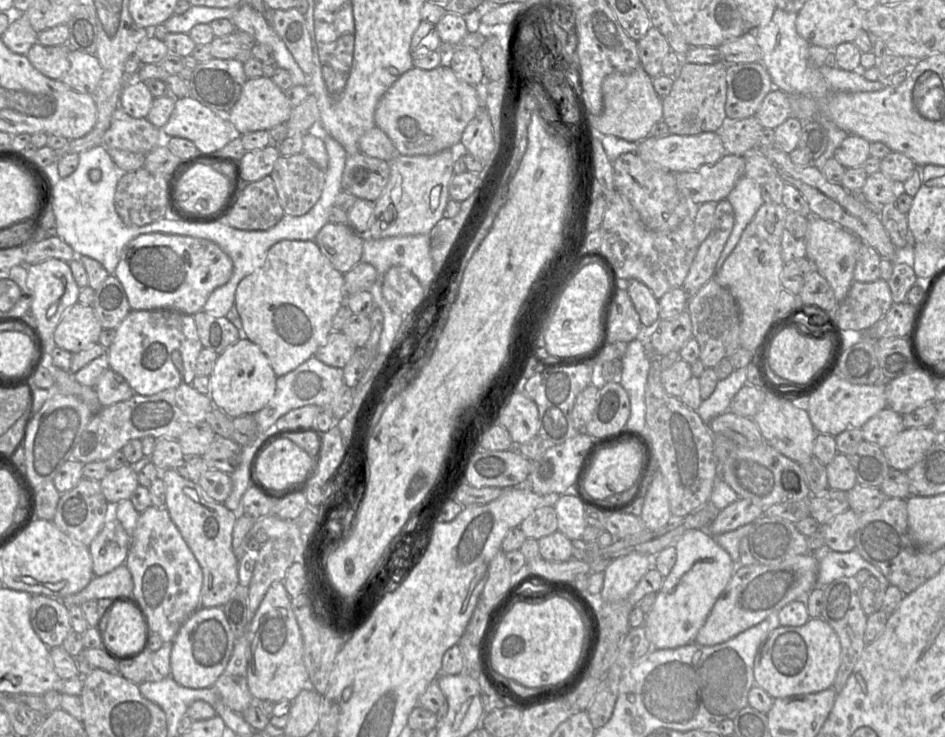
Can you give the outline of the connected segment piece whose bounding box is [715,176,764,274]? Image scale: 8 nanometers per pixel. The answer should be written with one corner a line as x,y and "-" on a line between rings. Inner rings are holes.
743,176
726,198
734,209
735,223
716,263
715,274
722,268
725,260
736,247
744,229
764,204
761,187
754,180

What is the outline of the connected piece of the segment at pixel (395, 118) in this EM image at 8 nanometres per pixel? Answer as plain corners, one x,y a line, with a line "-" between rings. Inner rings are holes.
448,65
432,70
411,68
383,95
375,110
375,124
392,140
401,155
434,155
445,149
457,149
467,125
483,107
483,93
479,87
459,79

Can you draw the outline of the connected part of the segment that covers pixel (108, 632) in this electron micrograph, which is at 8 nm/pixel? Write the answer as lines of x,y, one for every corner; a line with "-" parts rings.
122,602
108,607
95,627
100,631
102,646
117,656
132,654
142,646
143,623
130,603

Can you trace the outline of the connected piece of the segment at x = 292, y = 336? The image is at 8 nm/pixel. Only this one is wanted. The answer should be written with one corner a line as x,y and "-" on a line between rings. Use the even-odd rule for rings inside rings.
315,240
275,243
264,264
244,277
235,292
246,338
260,347
277,377
296,369
326,344
332,320
344,303
344,274
334,268

